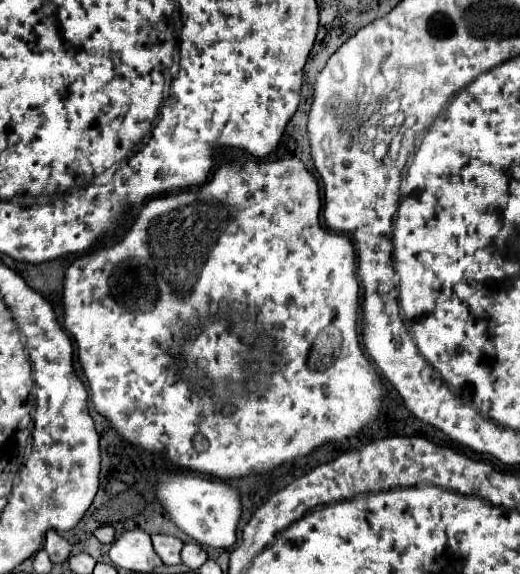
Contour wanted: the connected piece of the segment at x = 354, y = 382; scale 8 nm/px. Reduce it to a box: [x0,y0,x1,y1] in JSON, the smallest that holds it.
[63,156,383,480]

